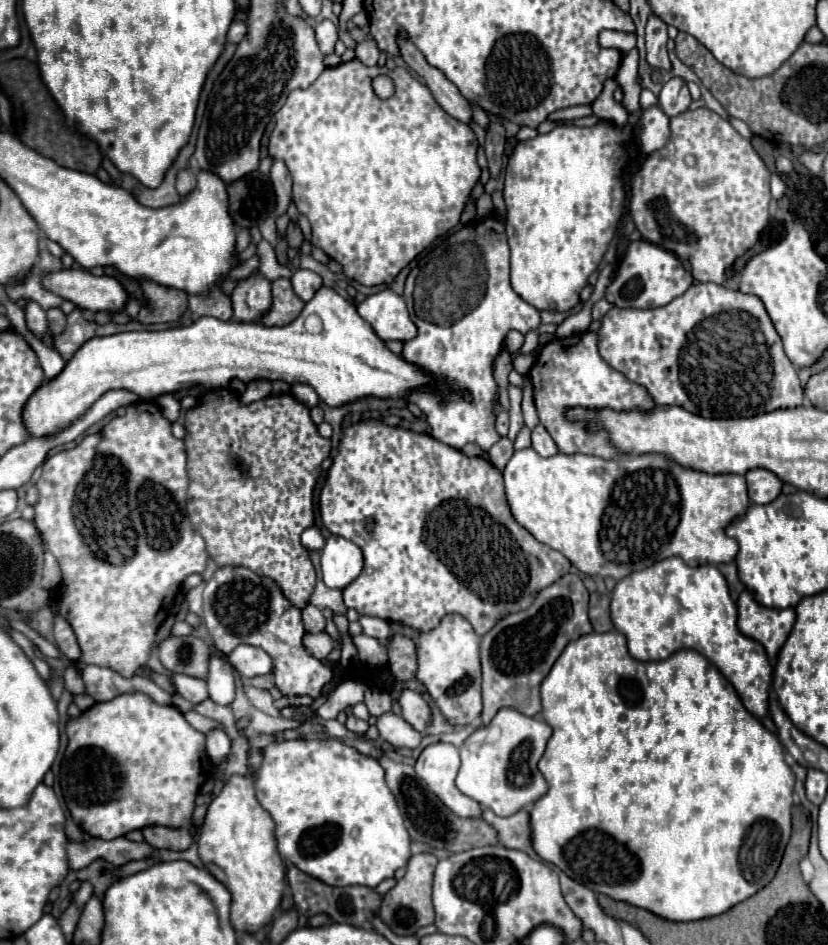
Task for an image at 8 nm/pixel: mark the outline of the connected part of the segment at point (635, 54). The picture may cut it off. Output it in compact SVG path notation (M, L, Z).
M631 49L623 55L621 67L617 71L617 83L623 89L621 105L629 113L639 113L639 83L637 83L637 67L639 67L639 51Z

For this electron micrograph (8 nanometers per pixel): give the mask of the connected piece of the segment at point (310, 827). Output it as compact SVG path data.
M293 739L265 747L255 791L259 803L277 823L275 837L281 857L327 885L377 887L383 879L393 877L399 867L405 867L411 857L411 839L405 831L397 801L385 783L383 767L377 759L361 755L339 739Z

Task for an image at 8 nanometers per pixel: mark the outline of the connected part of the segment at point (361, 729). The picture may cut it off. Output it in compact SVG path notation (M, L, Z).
M349 715L347 717L347 729L353 731L353 733L357 733L357 735L365 735L367 729L369 729L369 723L367 721L361 721L361 719L353 717L353 715Z

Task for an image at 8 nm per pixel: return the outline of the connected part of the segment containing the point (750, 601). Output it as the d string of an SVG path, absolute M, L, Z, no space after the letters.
M743 591L737 601L737 627L739 631L761 643L765 647L765 653L771 663L775 663L775 657L785 643L789 631L795 623L795 609L769 609L759 605L749 591Z

